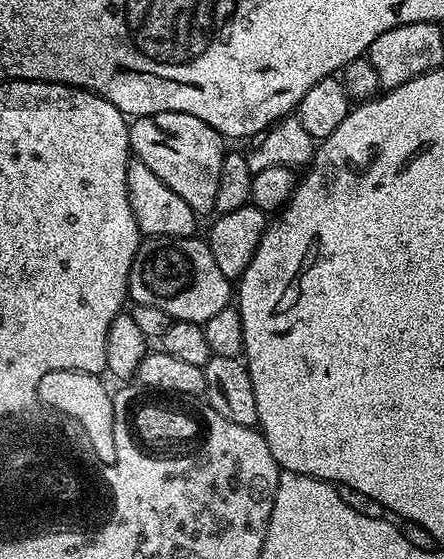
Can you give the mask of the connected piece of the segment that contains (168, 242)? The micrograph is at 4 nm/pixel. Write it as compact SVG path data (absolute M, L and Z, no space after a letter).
M154 236L145 239L136 251L128 275L128 294L133 305L166 310L173 320L205 324L218 310L234 300L234 284L222 274L214 254L203 239L190 236Z

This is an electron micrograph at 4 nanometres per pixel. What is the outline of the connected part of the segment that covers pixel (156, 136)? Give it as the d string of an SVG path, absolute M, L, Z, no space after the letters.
M159 112L135 117L128 126L128 147L137 160L146 162L178 198L183 198L198 214L212 212L218 198L218 174L222 174L225 137L202 118L181 112Z

